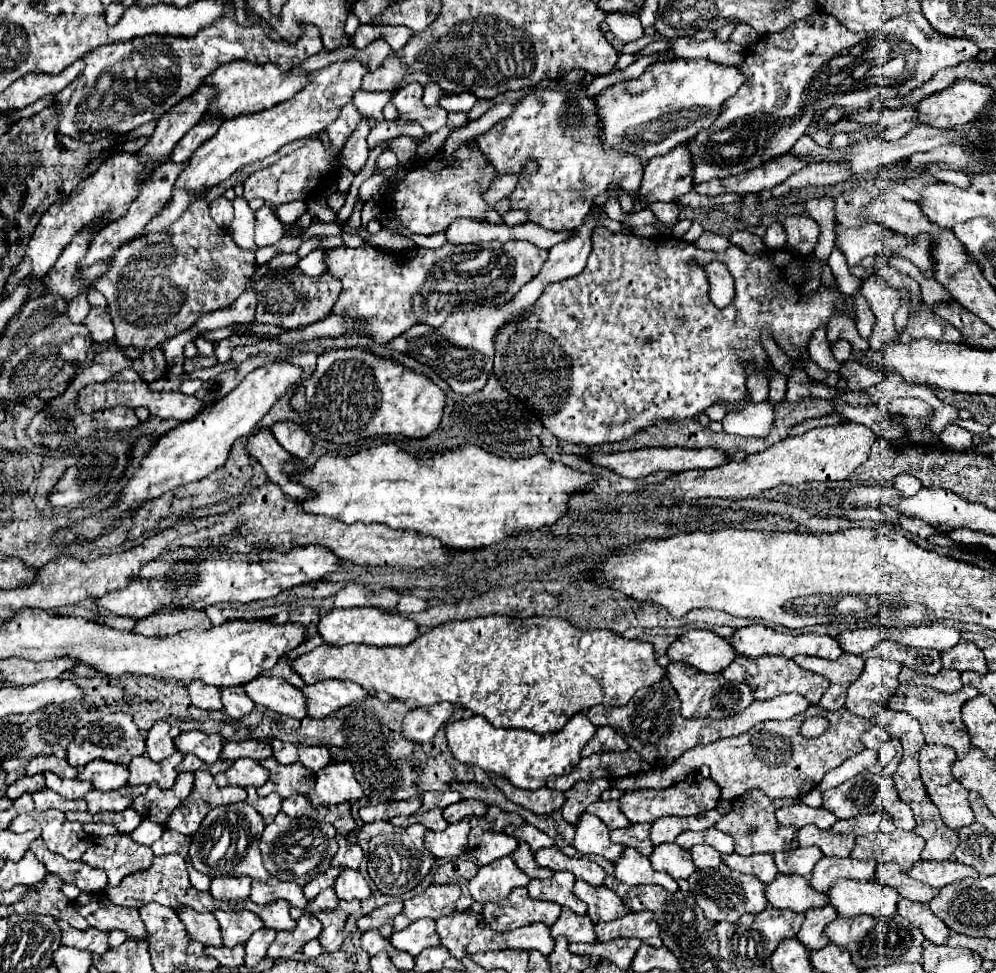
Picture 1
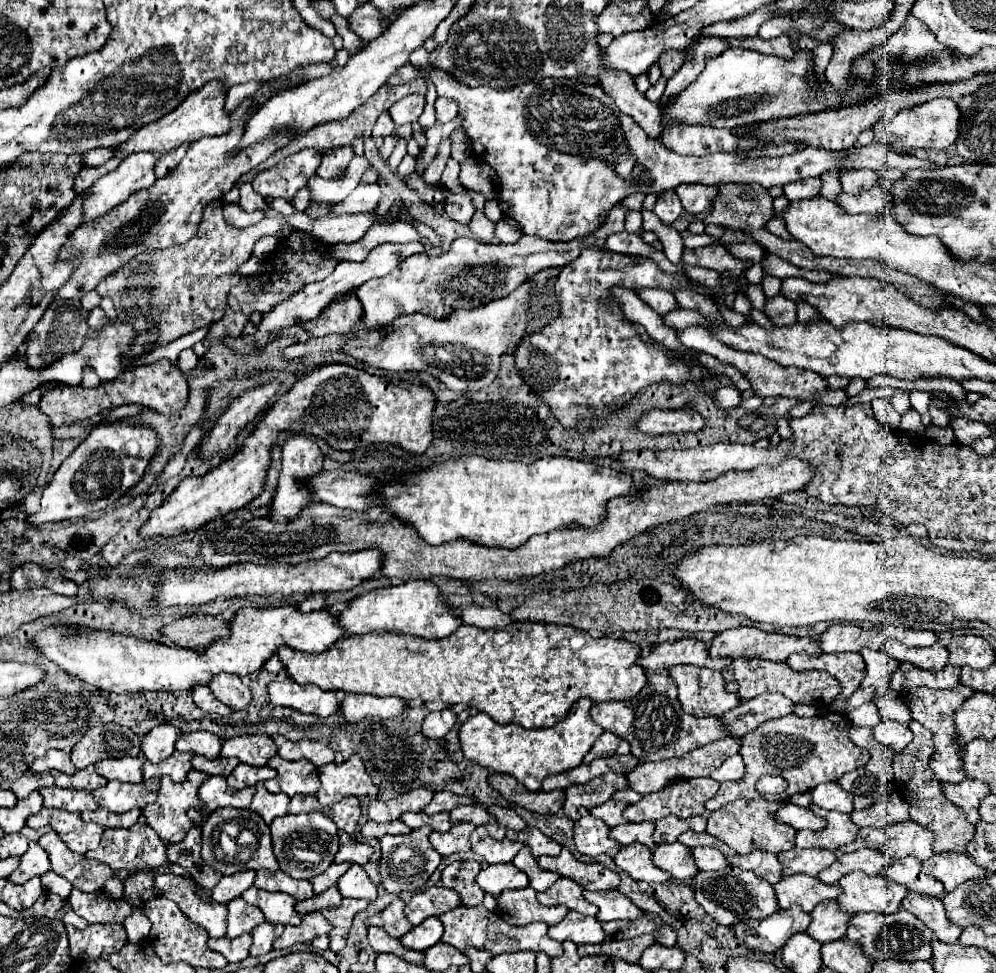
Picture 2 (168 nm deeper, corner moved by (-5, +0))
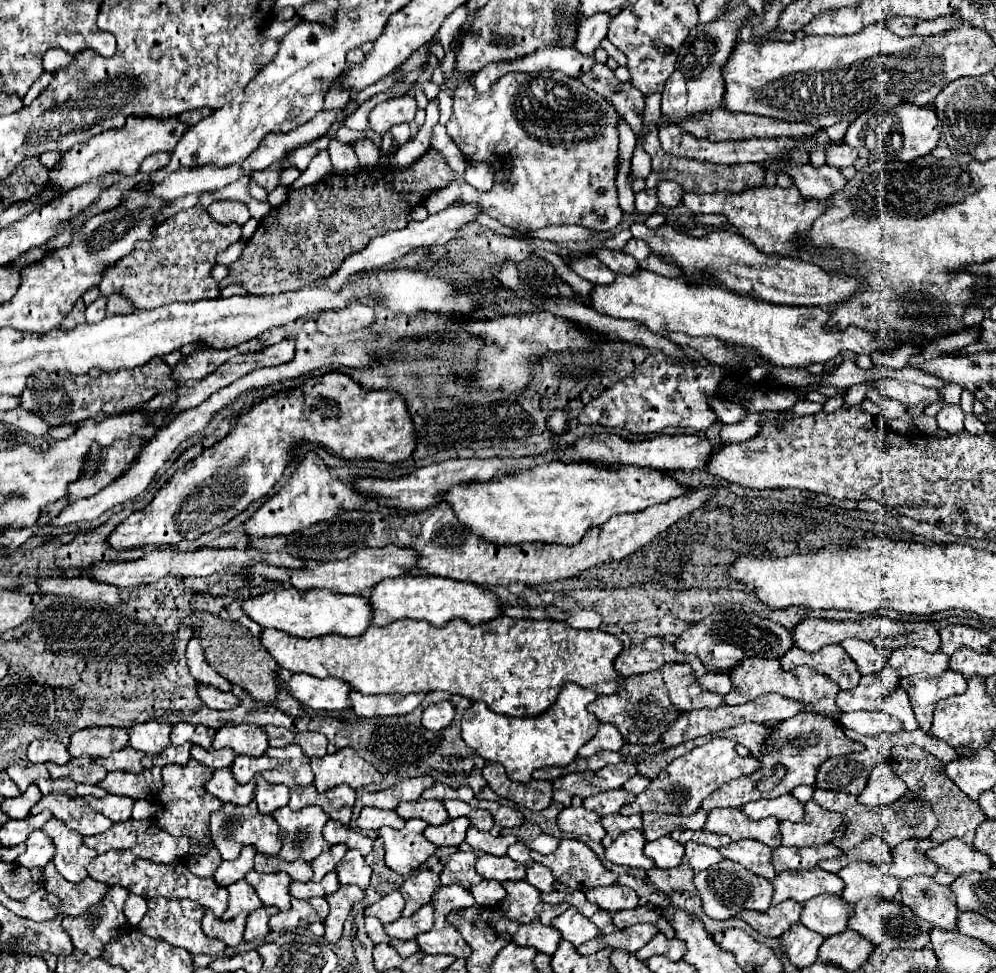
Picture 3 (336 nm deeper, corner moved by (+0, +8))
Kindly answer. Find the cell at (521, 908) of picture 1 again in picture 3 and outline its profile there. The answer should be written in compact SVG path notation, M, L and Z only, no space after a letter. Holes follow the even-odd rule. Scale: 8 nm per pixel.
M526 879L506 881L502 883L506 889L506 897L500 901L500 913L518 923L540 921L542 925L550 925L554 917L564 913L570 905L548 905L540 901L540 891L536 891Z

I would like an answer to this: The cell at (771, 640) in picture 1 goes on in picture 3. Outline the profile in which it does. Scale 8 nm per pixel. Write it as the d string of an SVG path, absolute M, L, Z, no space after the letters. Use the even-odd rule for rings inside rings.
M720 611L690 625L676 641L676 651L696 655L710 673L728 673L744 657L774 657L780 659L792 647L792 633L780 623L748 615L742 611Z

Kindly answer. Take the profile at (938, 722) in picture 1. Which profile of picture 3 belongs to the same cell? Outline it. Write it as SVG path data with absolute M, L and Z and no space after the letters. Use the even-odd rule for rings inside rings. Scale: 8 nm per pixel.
M946 671L940 677L914 675L900 681L900 687L908 693L912 709L916 713L916 721L922 731L930 731L932 727L932 711L940 699L948 699L952 695L960 695L966 691L966 679L960 673Z

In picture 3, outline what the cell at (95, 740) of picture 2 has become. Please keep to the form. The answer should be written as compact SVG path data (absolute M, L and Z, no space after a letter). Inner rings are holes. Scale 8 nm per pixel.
M86 727L70 737L72 757L110 757L128 745L128 731L118 727Z

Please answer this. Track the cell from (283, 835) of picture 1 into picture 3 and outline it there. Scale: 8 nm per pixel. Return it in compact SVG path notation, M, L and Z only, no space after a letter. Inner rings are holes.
M282 807L272 817L280 827L282 849L278 855L284 861L312 861L330 849L330 843L322 837L322 827L330 817L320 807L304 807L300 811Z

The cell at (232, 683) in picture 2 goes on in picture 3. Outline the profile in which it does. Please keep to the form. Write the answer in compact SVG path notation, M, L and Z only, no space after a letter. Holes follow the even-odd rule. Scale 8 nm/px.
M192 637L190 643L188 643L188 649L186 649L186 657L188 657L188 669L190 669L190 675L202 683L202 685L214 685L218 689L232 689L232 685L220 677L208 663L206 663L206 657L204 657L204 649L198 641L198 637Z

